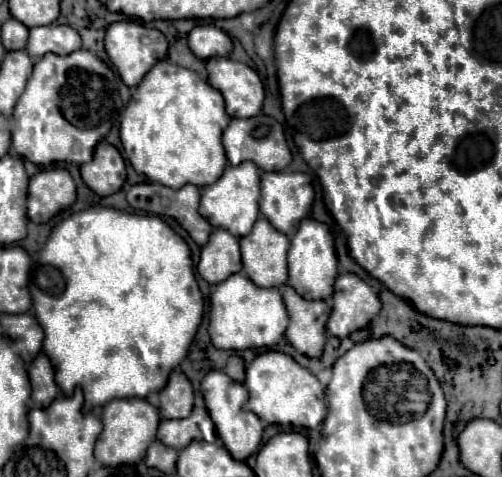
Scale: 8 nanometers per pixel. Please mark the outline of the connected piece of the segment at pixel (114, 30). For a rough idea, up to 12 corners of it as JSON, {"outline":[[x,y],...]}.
{"outline":[[112,23],[104,45],[128,87],[168,53],[158,29]]}

